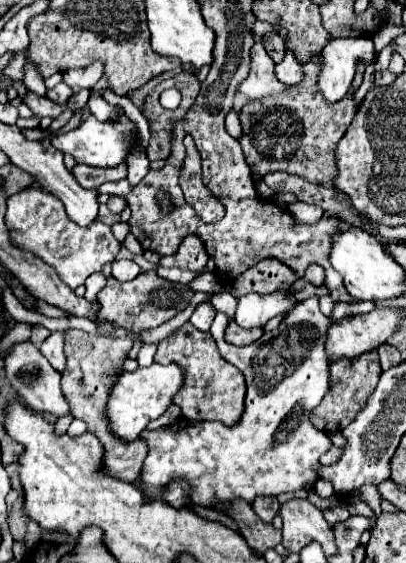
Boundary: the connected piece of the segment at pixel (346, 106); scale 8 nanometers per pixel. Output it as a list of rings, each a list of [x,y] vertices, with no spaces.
[[[317,53],[303,65],[305,77],[301,83],[293,85],[283,95],[269,95],[259,101],[249,101],[239,111],[243,135],[237,141],[255,181],[263,179],[271,171],[297,175],[315,185],[325,185],[337,177],[339,171],[335,163],[335,147],[357,113],[357,105],[353,101],[353,93],[347,93],[337,103],[325,103],[317,85],[320,68]]]

